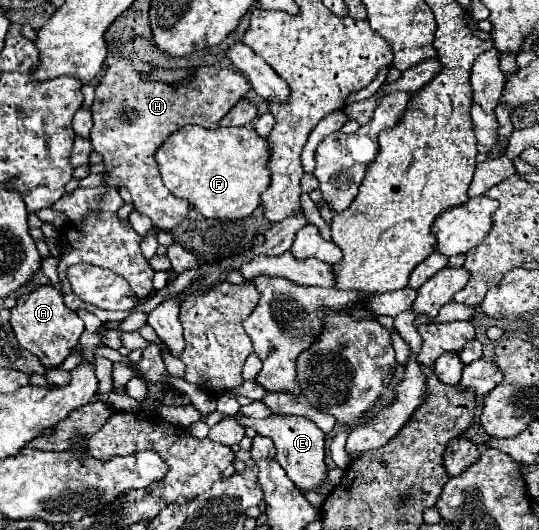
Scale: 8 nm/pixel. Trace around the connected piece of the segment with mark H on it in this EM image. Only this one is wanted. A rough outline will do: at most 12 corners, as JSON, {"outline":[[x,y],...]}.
{"outline":[[118,59],[96,87],[90,141],[106,187],[164,231],[188,201],[154,153],[184,125],[216,127],[250,85],[190,67],[178,83]]}

